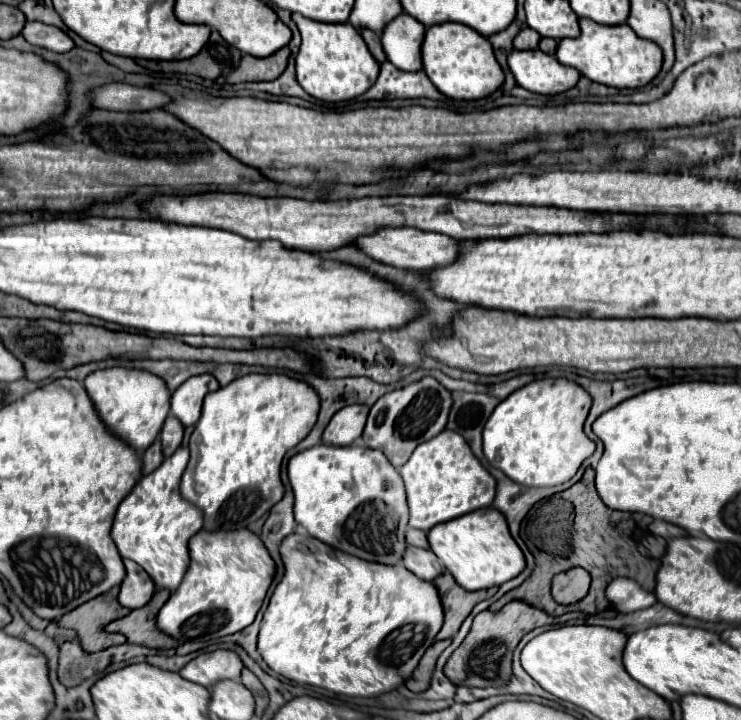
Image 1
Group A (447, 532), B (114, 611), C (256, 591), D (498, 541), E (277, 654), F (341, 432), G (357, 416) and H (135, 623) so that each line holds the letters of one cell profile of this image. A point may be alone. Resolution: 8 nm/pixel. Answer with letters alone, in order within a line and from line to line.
A D
B
C
E
F G
H

